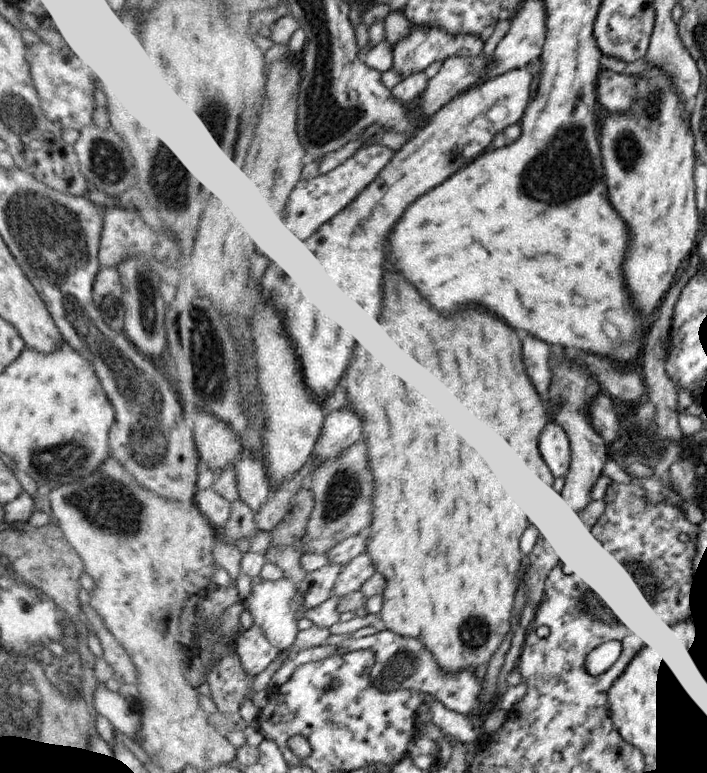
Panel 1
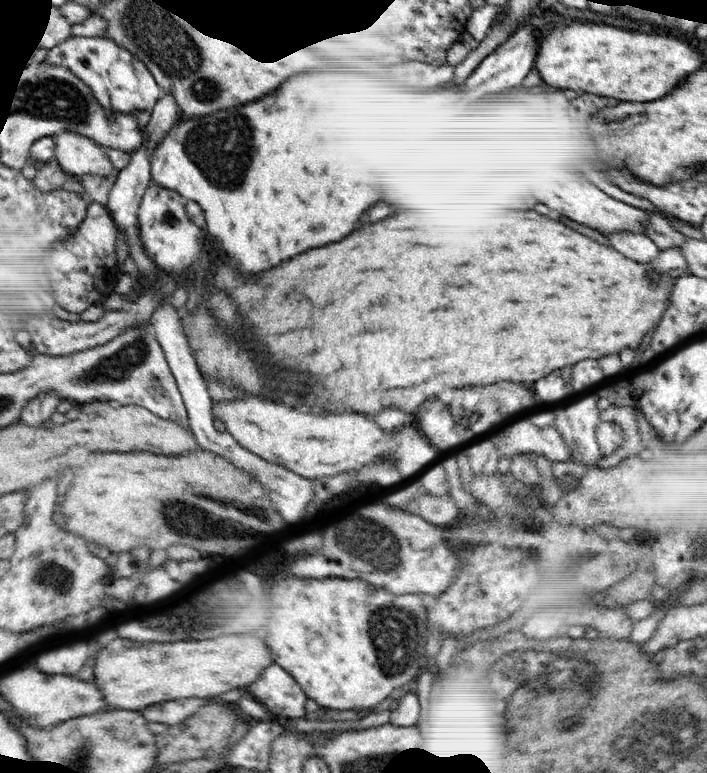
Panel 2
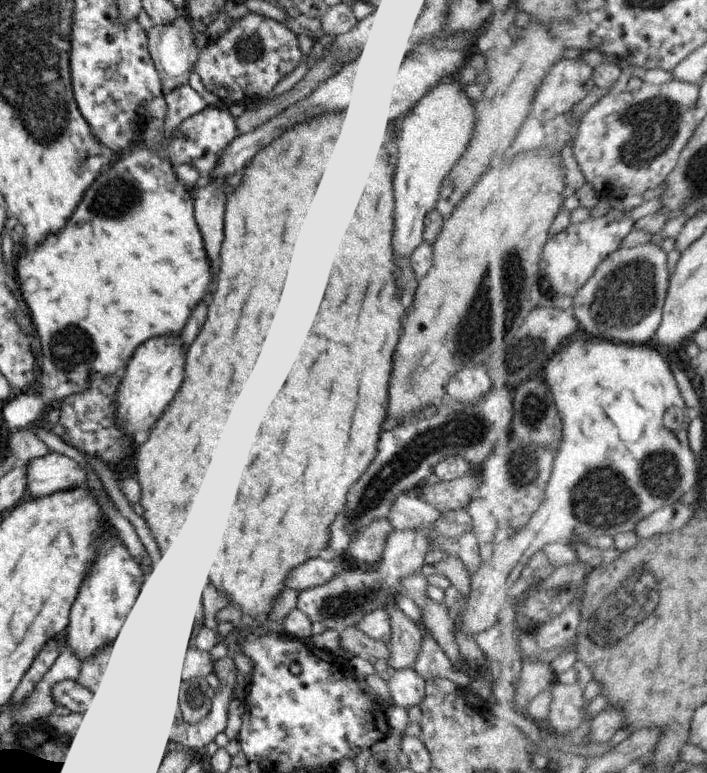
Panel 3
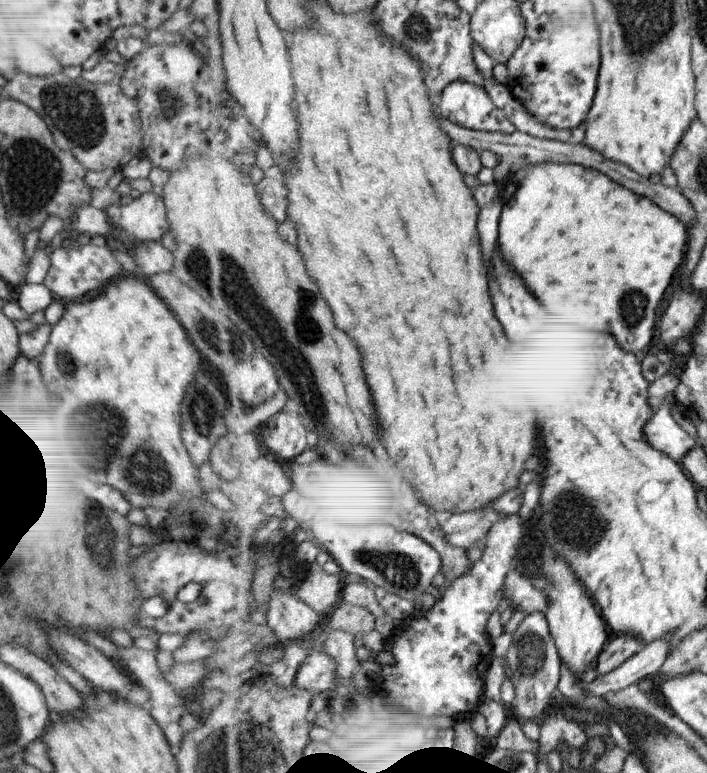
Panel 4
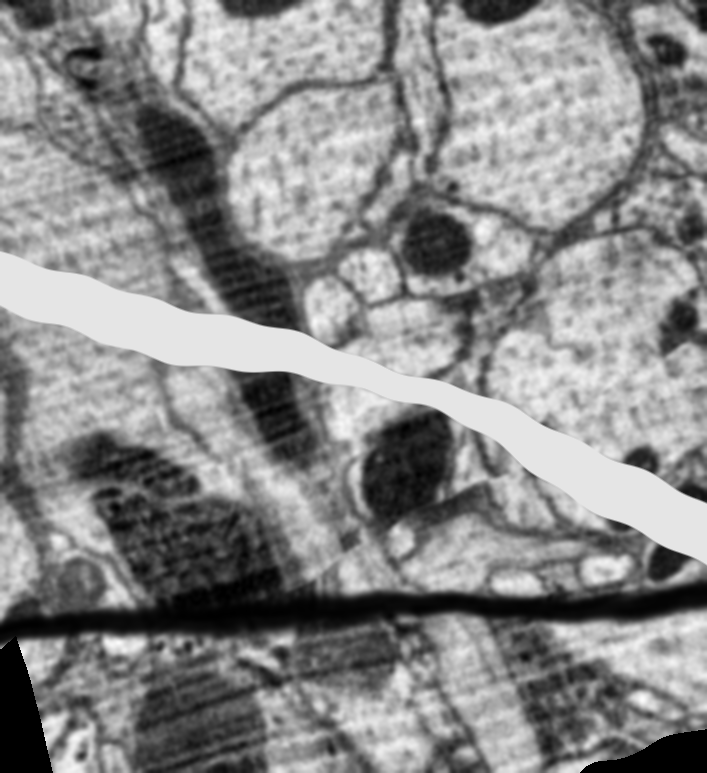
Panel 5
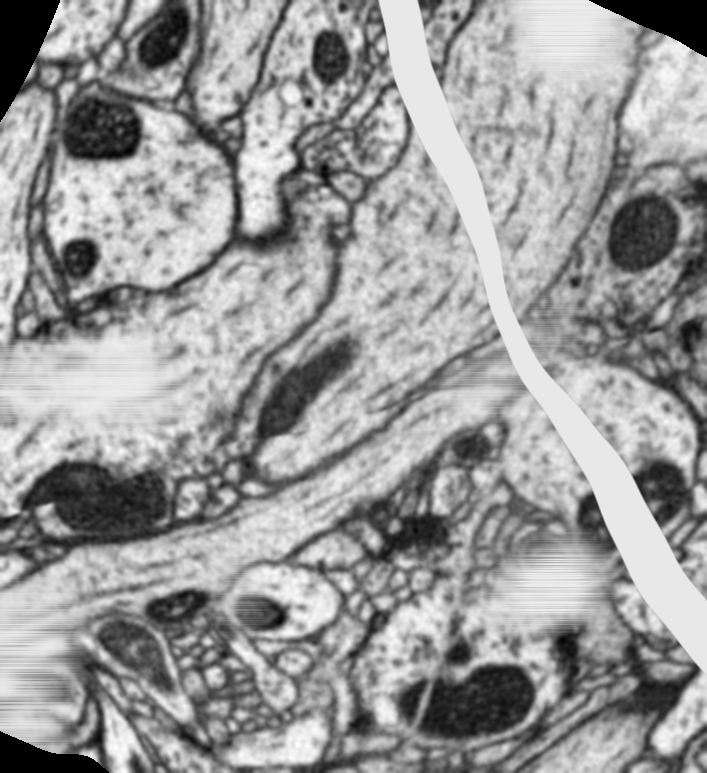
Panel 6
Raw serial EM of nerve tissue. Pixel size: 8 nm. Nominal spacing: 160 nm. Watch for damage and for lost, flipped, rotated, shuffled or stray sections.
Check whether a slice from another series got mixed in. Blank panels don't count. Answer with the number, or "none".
5

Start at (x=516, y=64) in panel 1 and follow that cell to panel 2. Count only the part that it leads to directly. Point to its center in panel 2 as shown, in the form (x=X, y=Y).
(x=77, y=154)

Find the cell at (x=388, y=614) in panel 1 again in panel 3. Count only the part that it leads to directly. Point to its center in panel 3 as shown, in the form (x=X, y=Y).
(x=295, y=396)

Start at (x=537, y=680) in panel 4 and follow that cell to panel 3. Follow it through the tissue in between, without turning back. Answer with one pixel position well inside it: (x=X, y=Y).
(x=194, y=698)

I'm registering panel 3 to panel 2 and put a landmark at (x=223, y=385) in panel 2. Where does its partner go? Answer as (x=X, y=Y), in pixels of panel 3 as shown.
(x=378, y=251)

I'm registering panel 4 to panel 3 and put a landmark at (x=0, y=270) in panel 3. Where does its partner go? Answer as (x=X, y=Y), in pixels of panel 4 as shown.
(x=687, y=237)

